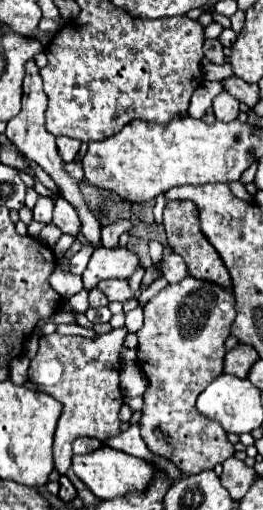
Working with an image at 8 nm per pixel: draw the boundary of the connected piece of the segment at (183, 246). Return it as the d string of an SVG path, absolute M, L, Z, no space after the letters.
M167 201L165 211L163 211L163 225L165 225L167 241L169 241L171 249L185 259L189 275L193 275L197 279L207 279L207 281L219 283L223 287L231 287L231 279L229 279L227 267L221 263L221 257L217 255L215 247L209 243L209 239L205 239L201 227L199 227L199 211L195 209L195 203L189 203L189 201Z

